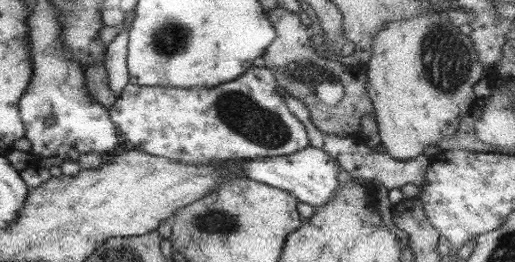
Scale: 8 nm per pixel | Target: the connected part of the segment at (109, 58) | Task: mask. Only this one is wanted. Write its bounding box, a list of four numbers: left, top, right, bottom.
[102,24,129,96]

